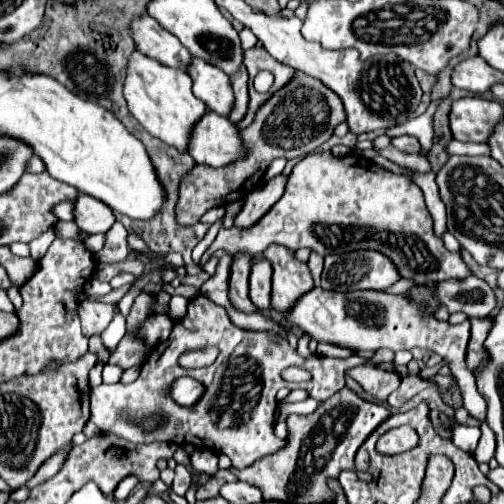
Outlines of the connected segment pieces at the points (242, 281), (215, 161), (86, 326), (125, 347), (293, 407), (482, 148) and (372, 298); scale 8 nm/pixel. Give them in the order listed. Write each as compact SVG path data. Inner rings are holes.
M235 253L233 263L231 263L231 273L229 273L229 299L231 303L245 313L255 313L257 307L253 307L249 299L249 271L251 271L251 253Z
M207 111L193 127L187 153L203 165L225 167L245 155L239 129L223 115Z
M83 301L79 315L81 315L83 333L87 337L101 335L107 329L107 325L111 323L111 319L115 315L115 307L105 305L105 303L97 303L97 301Z
M123 337L123 341L111 353L109 363L125 371L129 367L139 367L145 361L147 353L149 353L149 347L145 347L141 341L137 341L135 337Z
M307 397L307 399L305 399L305 401L301 401L301 403L285 405L285 409L283 409L283 411L279 411L279 417L281 417L281 419L287 419L287 415L291 415L291 413L297 413L297 415L309 415L309 413L313 413L313 411L317 409L317 405L319 405L319 401L317 401L317 399Z
M449 141L445 145L447 155L489 155L487 143L461 143L461 141Z
M315 287L301 295L295 305L285 313L285 319L293 325L307 331L317 341L329 341L337 343L341 347L353 347L357 353L361 351L377 351L377 349L413 349L423 347L433 353L439 353L443 359L449 361L451 373L459 383L459 389L463 393L463 407L469 411L469 415L477 421L481 421L481 439L479 447L473 453L473 457L479 463L489 463L495 455L495 435L487 425L487 403L477 393L475 377L469 373L465 363L467 343L469 343L469 323L461 325L449 325L441 323L435 317L423 317L425 305L417 305L409 301L405 295L389 295L383 291L353 291L353 293L335 293L325 291L321 287Z

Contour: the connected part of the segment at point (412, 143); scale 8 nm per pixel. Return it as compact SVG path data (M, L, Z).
M403 135L403 137L395 137L395 139L391 139L391 145L393 147L397 147L397 149L401 149L401 151L407 151L407 153L417 153L421 147L419 147L419 141L415 139L415 137L411 137L411 135Z

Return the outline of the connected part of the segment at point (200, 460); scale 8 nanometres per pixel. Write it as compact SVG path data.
M207 448L197 449L197 451L191 453L191 465L197 471L215 473L215 471L218 471L218 454Z

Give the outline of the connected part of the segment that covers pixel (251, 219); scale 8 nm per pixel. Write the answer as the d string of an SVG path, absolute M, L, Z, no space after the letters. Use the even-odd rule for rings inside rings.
M277 175L275 179L265 183L263 189L251 191L249 197L245 197L245 205L243 205L241 213L235 217L235 225L241 229L253 227L277 203L277 199L281 199L285 183L287 183L287 177Z

